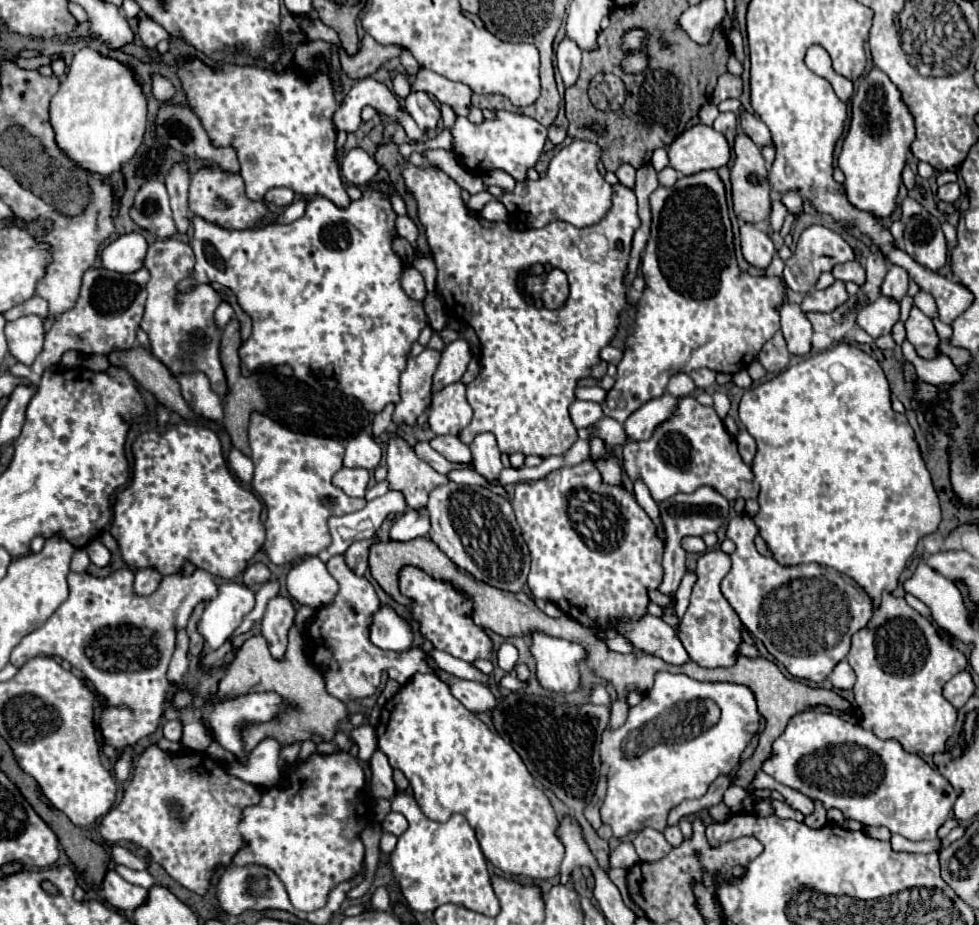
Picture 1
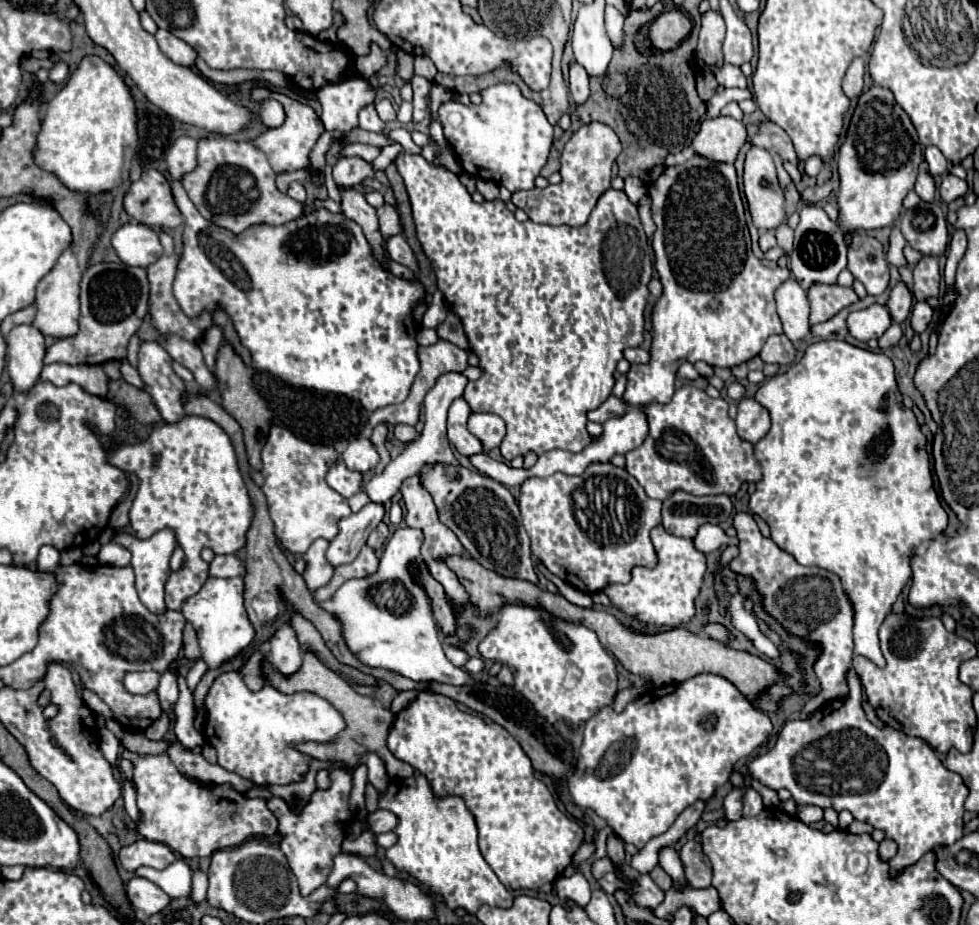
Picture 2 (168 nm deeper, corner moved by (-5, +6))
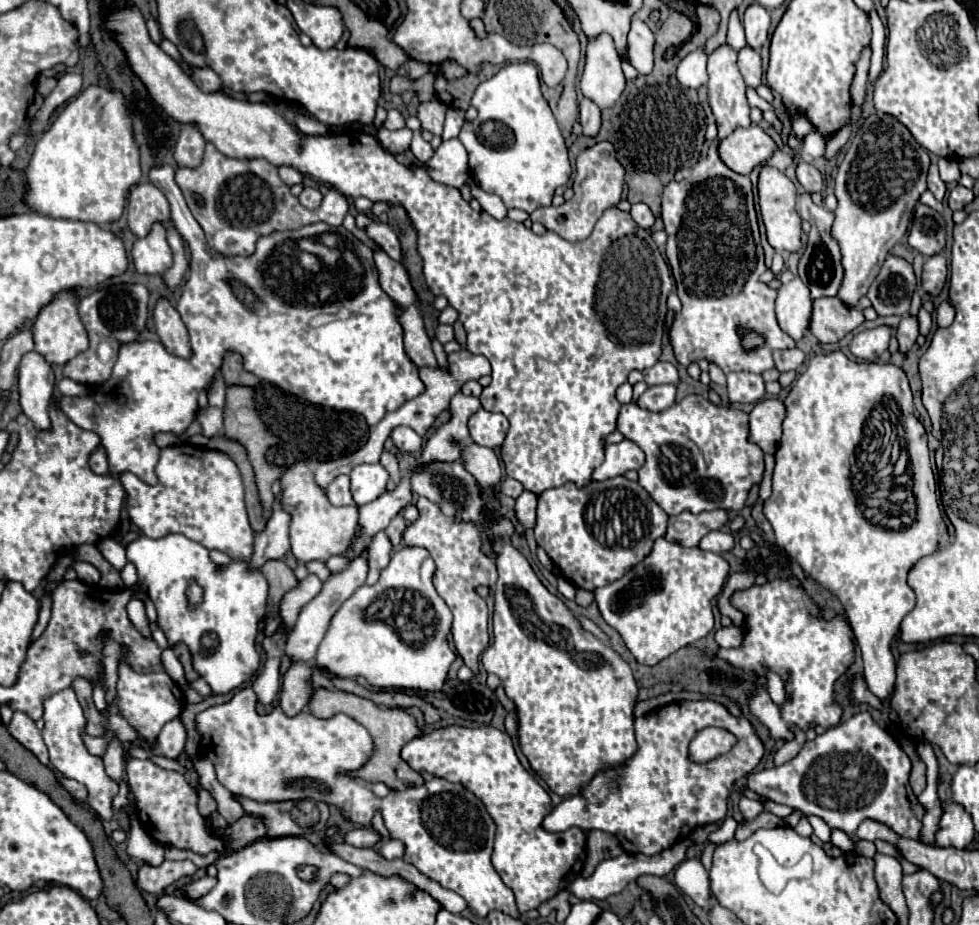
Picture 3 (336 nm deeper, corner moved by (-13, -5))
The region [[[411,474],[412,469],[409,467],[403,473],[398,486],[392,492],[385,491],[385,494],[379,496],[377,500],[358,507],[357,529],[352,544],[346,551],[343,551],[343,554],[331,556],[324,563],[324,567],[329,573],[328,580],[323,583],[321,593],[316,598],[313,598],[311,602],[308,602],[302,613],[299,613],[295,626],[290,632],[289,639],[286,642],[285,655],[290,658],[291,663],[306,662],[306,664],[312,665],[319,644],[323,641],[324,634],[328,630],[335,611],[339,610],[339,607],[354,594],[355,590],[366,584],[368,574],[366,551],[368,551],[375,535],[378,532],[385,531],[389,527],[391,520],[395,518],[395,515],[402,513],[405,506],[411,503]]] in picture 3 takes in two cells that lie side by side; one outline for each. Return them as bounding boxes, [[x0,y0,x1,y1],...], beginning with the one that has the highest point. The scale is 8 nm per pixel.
[[324,467,412,576],[285,553,367,665]]

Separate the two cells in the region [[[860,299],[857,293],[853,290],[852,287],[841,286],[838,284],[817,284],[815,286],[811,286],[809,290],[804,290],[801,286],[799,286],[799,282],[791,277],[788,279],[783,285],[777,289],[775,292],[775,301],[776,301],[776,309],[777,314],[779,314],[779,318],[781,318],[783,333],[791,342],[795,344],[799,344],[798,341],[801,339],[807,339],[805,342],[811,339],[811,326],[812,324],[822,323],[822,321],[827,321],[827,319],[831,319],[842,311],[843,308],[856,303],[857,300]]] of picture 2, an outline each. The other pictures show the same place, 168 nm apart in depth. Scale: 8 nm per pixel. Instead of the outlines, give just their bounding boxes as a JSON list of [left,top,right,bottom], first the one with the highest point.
[[775,277,811,344],[808,284,860,323]]

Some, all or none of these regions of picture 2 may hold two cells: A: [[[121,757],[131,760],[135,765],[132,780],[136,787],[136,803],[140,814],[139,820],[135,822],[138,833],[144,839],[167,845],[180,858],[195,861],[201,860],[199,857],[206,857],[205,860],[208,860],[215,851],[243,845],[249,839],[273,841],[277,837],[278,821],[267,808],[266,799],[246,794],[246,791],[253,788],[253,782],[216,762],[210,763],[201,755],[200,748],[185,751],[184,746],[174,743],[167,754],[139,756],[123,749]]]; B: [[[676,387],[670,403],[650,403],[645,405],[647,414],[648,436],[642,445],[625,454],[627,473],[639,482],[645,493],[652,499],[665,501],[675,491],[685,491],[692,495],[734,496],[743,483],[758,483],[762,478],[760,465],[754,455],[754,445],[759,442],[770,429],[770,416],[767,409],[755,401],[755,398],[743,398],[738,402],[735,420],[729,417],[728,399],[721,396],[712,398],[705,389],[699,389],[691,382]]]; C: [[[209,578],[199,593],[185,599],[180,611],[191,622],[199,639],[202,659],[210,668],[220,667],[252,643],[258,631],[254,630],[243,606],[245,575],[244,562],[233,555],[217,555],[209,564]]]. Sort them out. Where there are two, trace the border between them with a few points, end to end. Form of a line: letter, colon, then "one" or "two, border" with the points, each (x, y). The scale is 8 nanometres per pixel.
A: two, border (168, 754), (176, 767), (191, 778), (205, 783), (230, 782), (239, 791), (245, 792)
B: two, border (734, 420), (738, 436), (753, 446)
C: two, border (209, 576), (222, 578), (242, 576)

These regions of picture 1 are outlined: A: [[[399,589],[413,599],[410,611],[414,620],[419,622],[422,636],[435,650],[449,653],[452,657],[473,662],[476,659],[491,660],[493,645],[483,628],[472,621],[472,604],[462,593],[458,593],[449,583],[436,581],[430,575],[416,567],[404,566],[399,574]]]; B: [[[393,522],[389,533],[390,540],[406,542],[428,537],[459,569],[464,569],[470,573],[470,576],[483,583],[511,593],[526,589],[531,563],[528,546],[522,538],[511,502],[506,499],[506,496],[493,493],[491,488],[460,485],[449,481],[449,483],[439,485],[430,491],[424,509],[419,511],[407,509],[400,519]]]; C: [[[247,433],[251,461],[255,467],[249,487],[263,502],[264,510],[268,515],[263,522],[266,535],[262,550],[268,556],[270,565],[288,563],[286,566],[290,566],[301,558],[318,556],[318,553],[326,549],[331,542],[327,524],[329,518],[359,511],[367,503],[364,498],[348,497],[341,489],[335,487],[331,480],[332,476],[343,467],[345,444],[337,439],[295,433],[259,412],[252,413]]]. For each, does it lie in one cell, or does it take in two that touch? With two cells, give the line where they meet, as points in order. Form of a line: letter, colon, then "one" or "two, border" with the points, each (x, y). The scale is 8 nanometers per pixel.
A: one
B: two, border (425, 508), (430, 523), (428, 536)
C: one

